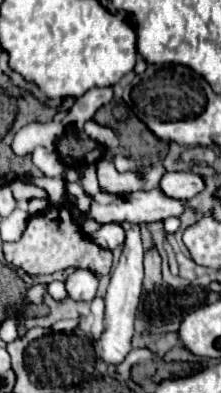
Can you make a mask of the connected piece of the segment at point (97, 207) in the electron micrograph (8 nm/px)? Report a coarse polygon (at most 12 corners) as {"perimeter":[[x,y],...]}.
{"perimeter":[[95,168],[83,176],[91,206],[73,220],[91,218],[99,224],[151,224],[185,210],[161,190],[117,196],[101,192]]}

